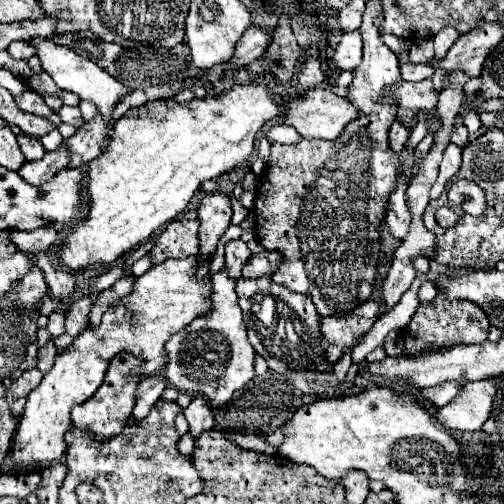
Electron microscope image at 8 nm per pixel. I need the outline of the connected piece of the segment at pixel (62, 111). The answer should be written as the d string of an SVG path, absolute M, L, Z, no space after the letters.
M62 106L58 110L54 110L54 114L58 114L62 118L62 122L72 124L74 128L80 128L80 124L84 124L80 108L72 108L72 106Z

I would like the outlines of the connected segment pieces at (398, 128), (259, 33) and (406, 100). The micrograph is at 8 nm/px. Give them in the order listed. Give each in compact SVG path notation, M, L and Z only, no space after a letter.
M394 122L390 126L390 132L388 132L388 140L390 140L390 148L394 150L394 154L400 154L404 150L404 144L410 136L410 130L406 126L402 126L400 122Z
M250 26L244 32L244 36L236 42L236 50L234 50L232 58L228 60L228 64L232 64L234 68L248 66L252 60L262 56L266 46L268 46L268 32L258 26Z
M432 80L420 82L400 82L392 86L392 94L398 96L398 106L408 110L432 110L438 102Z

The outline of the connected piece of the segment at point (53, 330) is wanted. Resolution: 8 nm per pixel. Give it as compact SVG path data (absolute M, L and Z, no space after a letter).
M50 314L46 328L54 338L60 336L64 332L64 314Z

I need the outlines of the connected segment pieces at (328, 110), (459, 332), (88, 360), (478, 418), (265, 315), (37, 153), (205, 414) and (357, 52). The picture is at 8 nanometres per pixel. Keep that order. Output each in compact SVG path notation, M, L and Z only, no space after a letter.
M312 88L308 92L304 92L302 96L294 96L288 102L288 106L284 108L282 122L296 128L296 132L304 140L314 140L314 138L336 140L336 136L342 132L342 128L348 124L348 120L354 120L354 118L356 118L356 110L352 108L352 104L348 104L346 98L340 98L324 88Z
M436 296L434 302L418 306L408 326L400 332L400 338L404 340L406 356L420 356L432 346L438 346L438 350L442 350L454 344L482 344L488 338L488 318L478 304L472 304L468 300L438 302Z
M196 258L166 260L164 264L152 266L142 276L138 276L132 284L132 292L104 312L102 322L96 330L90 326L84 328L64 352L56 354L52 370L30 392L14 436L16 464L24 468L46 468L62 460L66 452L64 434L72 428L70 410L76 404L88 400L98 390L98 386L104 382L110 360L120 352L138 354L138 358L144 362L144 366L136 370L138 376L146 378L140 380L136 388L132 418L136 422L146 418L150 408L158 402L162 390L166 388L164 378L152 376L164 370L164 344L174 332L182 330L196 316L212 308L210 288L210 278L206 278L204 282L196 280Z
M490 380L466 382L460 396L438 408L436 420L450 430L480 430L492 412L494 396L496 386Z
M270 276L260 278L240 278L236 280L238 306L244 312L244 324L248 328L248 340L252 348L264 356L270 370L286 374L288 368L298 368L300 362L316 356L324 356L328 340L320 334L318 312L308 294L292 292L276 282Z
M18 134L18 146L22 150L22 154L26 156L26 160L40 160L40 156L44 156L44 146L40 144L38 138L28 136L28 134Z
M194 396L190 406L184 410L186 422L190 426L190 434L196 438L200 436L204 430L210 430L214 426L214 418L212 418L212 410L208 408L206 400L202 396Z
M348 32L342 36L334 50L334 66L338 70L354 70L362 60L362 44L358 32Z

